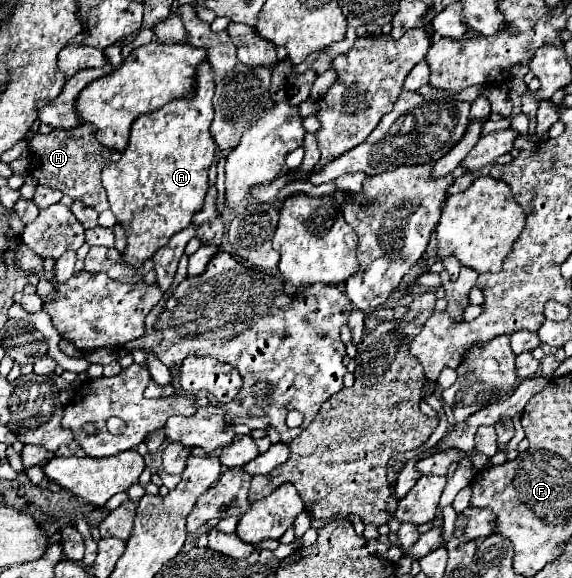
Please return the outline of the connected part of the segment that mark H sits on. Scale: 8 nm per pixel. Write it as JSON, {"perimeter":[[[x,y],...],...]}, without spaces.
{"perimeter":[[[81,123],[73,131],[53,129],[49,135],[27,135],[29,137],[29,153],[31,153],[31,175],[37,179],[39,185],[59,189],[63,195],[81,201],[95,211],[105,211],[109,207],[105,189],[101,185],[101,171],[111,161],[111,151],[97,143],[93,137],[93,125]]]}

